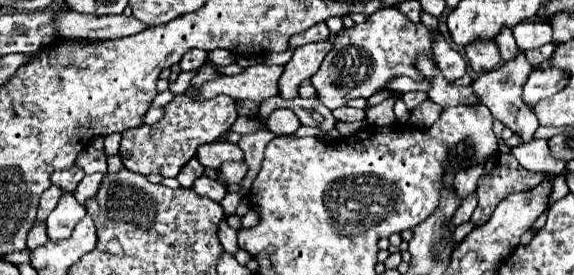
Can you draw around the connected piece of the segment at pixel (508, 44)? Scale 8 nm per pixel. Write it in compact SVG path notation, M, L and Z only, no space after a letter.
M501 28L501 32L493 38L495 44L499 46L499 52L501 52L501 58L503 60L513 60L513 56L517 54L517 44L513 40L513 34L509 28Z

